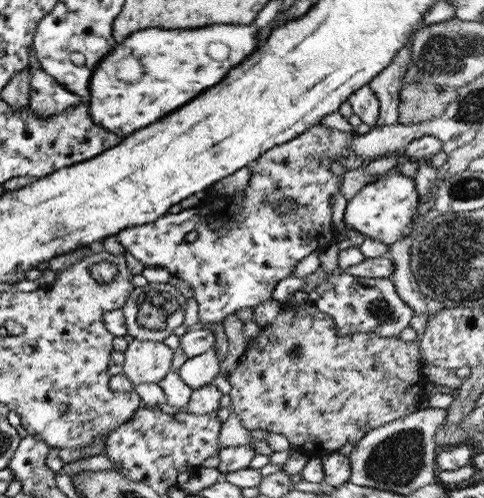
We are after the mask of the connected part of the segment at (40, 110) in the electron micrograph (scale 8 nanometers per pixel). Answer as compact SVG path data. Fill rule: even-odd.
M35 63L30 67L30 70L30 104L28 109L36 118L50 118L54 114L66 112L68 108L76 106L76 104L90 104L88 96L82 97L72 94Z

